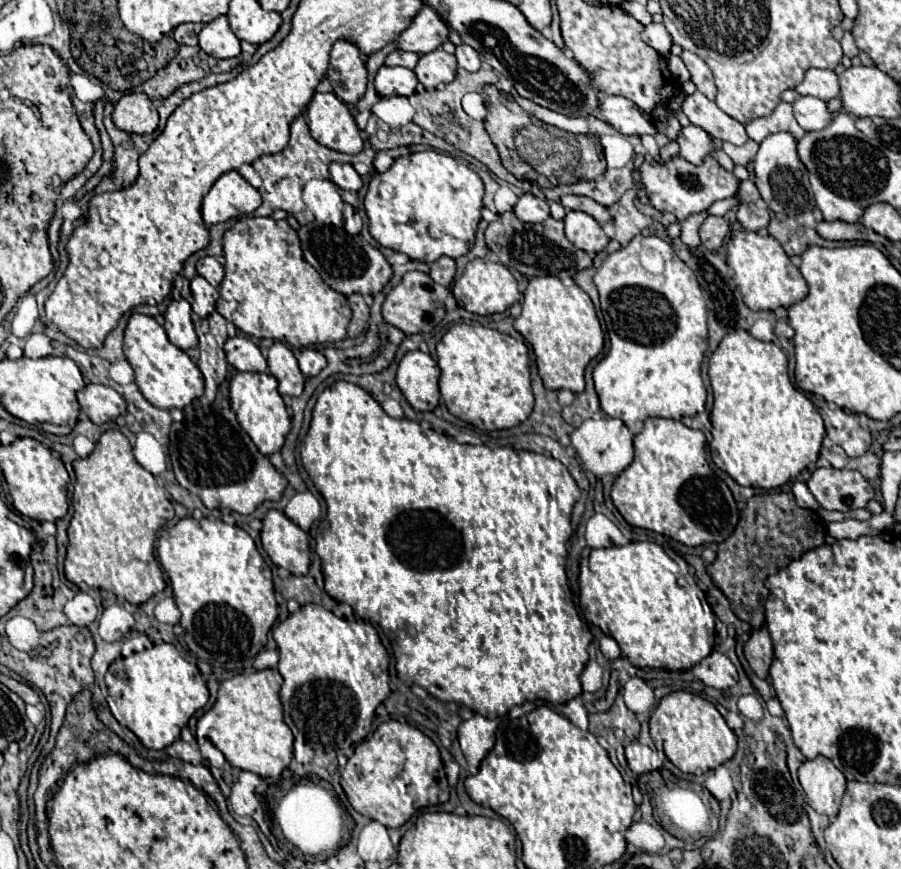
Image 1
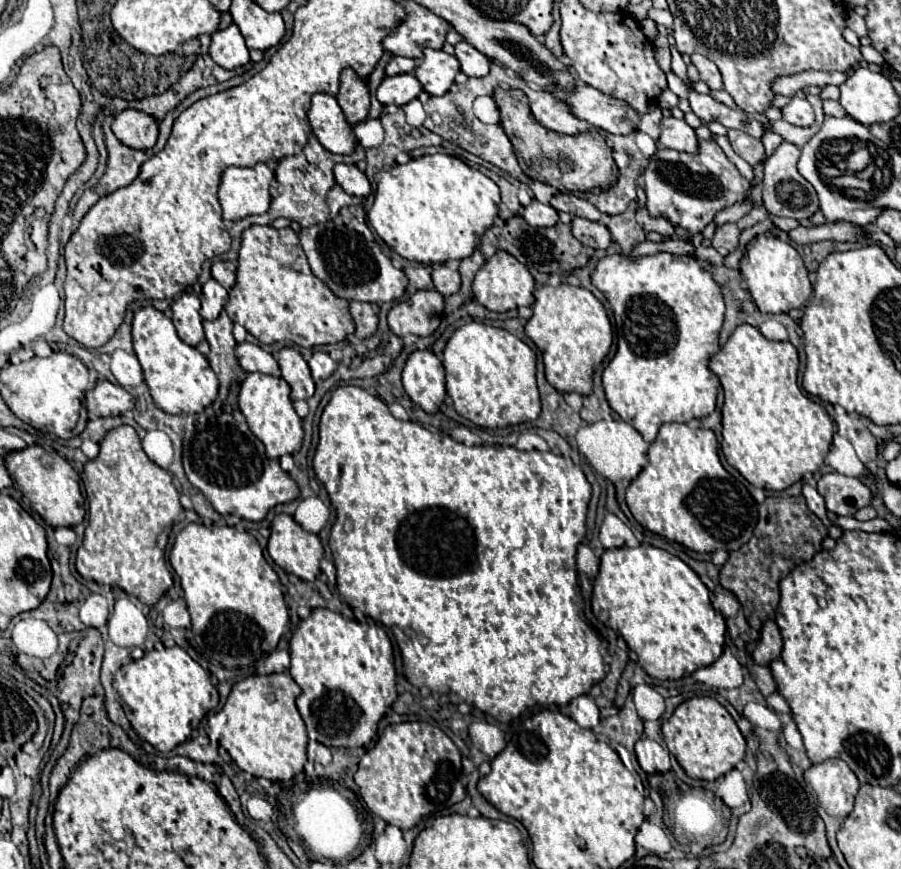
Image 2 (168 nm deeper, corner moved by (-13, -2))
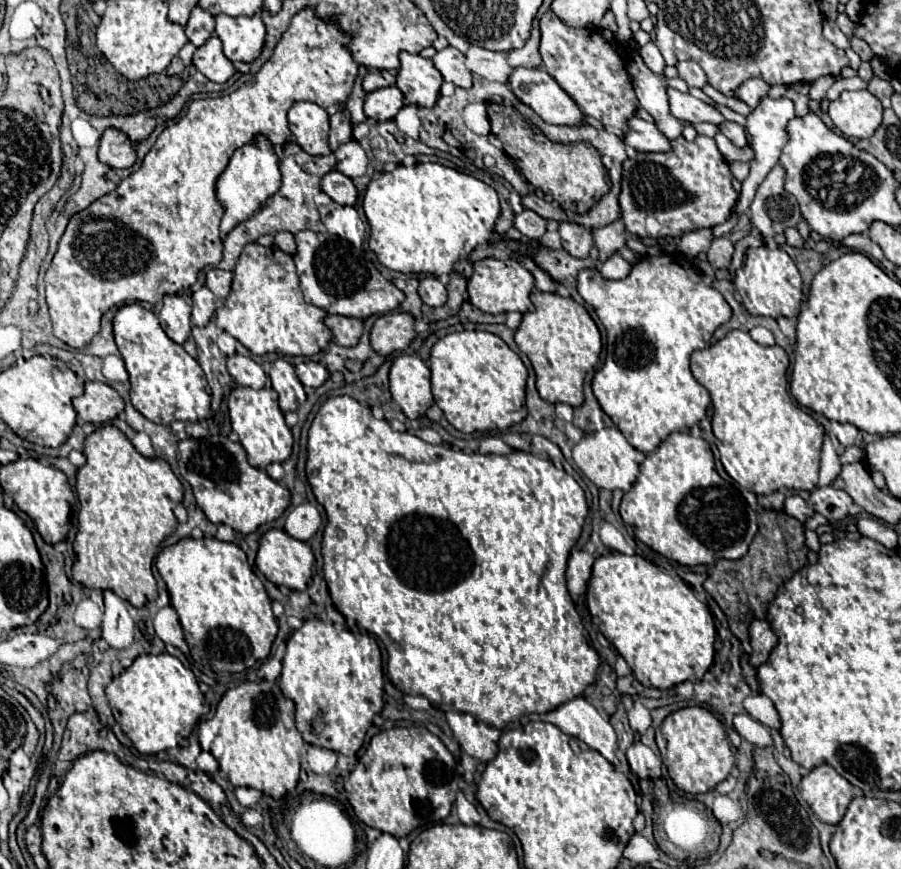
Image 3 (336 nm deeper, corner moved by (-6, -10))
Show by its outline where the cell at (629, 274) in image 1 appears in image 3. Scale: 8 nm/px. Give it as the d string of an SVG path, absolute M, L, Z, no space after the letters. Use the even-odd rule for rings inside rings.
M668 254L642 258L622 280L608 280L600 270L586 268L578 274L578 292L596 310L606 328L606 362L596 372L592 390L600 408L612 418L614 426L622 430L624 438L636 450L650 454L672 432L698 424L706 416L710 394L692 376L690 356L696 350L708 348L714 330L730 320L732 308L724 296L716 288L706 286L688 260L678 260Z

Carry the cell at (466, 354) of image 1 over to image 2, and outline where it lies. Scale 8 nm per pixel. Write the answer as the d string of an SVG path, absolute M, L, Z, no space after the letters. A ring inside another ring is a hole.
M469 322L457 328L443 350L443 366L453 408L477 426L503 428L531 422L541 414L535 382L535 352L507 330L483 322Z

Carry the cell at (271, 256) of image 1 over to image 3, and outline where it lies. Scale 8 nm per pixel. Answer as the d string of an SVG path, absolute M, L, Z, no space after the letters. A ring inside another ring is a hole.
M252 242L242 250L240 260L234 268L232 292L224 300L224 306L216 310L216 326L226 330L228 334L232 334L252 354L276 352L276 354L284 354L284 356L312 356L312 354L322 352L332 342L330 328L324 324L326 316L328 314L322 308L304 302L292 256L282 252L274 244L272 246L262 246L258 242Z

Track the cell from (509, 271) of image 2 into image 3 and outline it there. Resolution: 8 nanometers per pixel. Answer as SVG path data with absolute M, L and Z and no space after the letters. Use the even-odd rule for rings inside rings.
M484 258L474 264L474 274L468 280L468 296L470 302L486 312L486 314L500 314L500 312L530 312L534 310L530 302L530 292L534 288L534 276L516 260L498 260L498 258Z

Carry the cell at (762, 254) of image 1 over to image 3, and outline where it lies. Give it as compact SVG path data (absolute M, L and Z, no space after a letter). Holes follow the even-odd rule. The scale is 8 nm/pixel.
M768 246L760 248L748 248L746 250L746 262L742 264L740 272L734 276L734 286L736 292L742 296L742 304L752 316L798 316L800 314L800 304L802 304L802 278L792 262L792 258L780 250L774 248L770 250Z

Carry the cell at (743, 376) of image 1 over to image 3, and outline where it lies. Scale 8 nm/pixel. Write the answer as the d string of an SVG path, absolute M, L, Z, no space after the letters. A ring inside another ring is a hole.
M730 330L722 340L706 350L692 354L690 370L694 378L710 392L714 404L712 430L724 470L739 486L754 494L772 494L780 488L812 490L818 484L820 448L824 428L808 412L804 412L788 392L788 354L780 346L756 344L748 332Z

